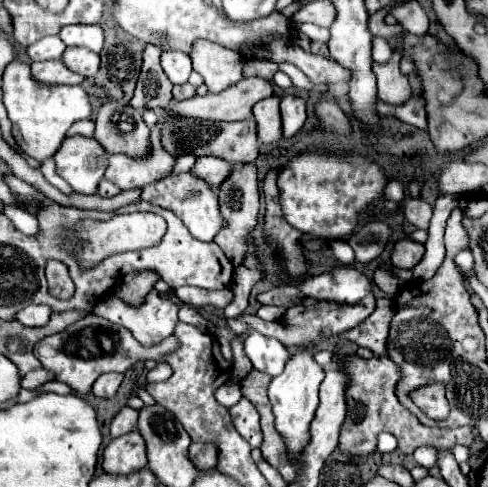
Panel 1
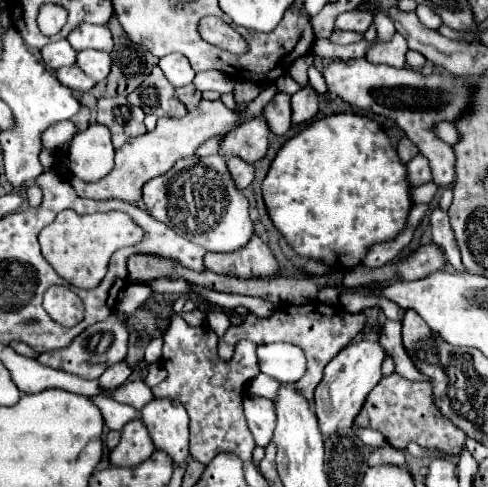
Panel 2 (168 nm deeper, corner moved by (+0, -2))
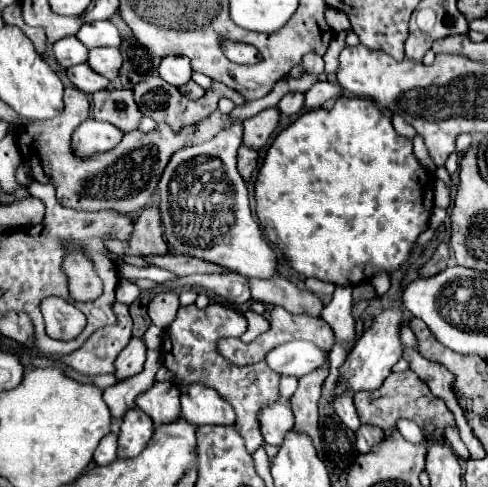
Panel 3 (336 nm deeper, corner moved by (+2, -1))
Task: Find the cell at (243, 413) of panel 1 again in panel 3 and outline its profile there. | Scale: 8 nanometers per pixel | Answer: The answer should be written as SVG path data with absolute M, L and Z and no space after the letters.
M270 403L260 409L260 431L266 443L280 445L280 439L284 437L284 431L290 431L294 427L294 415L292 409L284 403Z

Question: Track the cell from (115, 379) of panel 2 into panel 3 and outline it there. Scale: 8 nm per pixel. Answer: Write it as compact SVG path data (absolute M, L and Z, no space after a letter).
M132 337L130 343L128 343L128 347L126 347L126 349L118 355L118 359L114 361L114 367L116 367L114 375L116 375L116 379L122 381L122 379L128 379L128 377L140 373L144 361L146 361L144 341Z

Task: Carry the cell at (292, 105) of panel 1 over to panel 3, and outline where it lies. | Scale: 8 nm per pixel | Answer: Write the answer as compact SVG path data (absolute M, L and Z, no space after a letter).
M318 81L314 83L306 93L304 93L304 107L306 109L318 109L326 99L330 97L340 97L342 89L334 83L328 81Z

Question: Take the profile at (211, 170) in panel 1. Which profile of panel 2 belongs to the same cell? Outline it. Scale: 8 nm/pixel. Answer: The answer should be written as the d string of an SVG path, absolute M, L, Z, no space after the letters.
M230 156L228 168L230 168L230 174L232 174L232 178L240 190L244 190L252 184L252 180L254 180L254 166L252 164L244 162L238 156Z

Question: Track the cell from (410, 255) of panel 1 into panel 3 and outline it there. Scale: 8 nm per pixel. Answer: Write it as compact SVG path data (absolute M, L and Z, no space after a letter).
M440 243L438 249L434 251L434 255L430 257L430 261L424 263L418 269L418 275L420 277L432 277L432 275L440 273L442 269L446 269L446 265L448 265L448 245L446 243Z

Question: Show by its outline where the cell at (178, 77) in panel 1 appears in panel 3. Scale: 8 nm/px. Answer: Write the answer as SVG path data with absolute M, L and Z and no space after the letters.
M182 55L164 57L158 71L160 71L160 77L174 87L182 87L192 77L192 67L190 67L188 59L182 57Z

